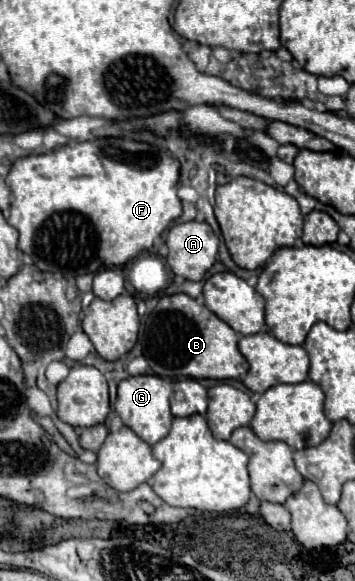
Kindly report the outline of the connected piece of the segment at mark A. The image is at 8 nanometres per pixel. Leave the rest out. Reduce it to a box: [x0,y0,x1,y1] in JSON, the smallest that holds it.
[166,220,218,280]

